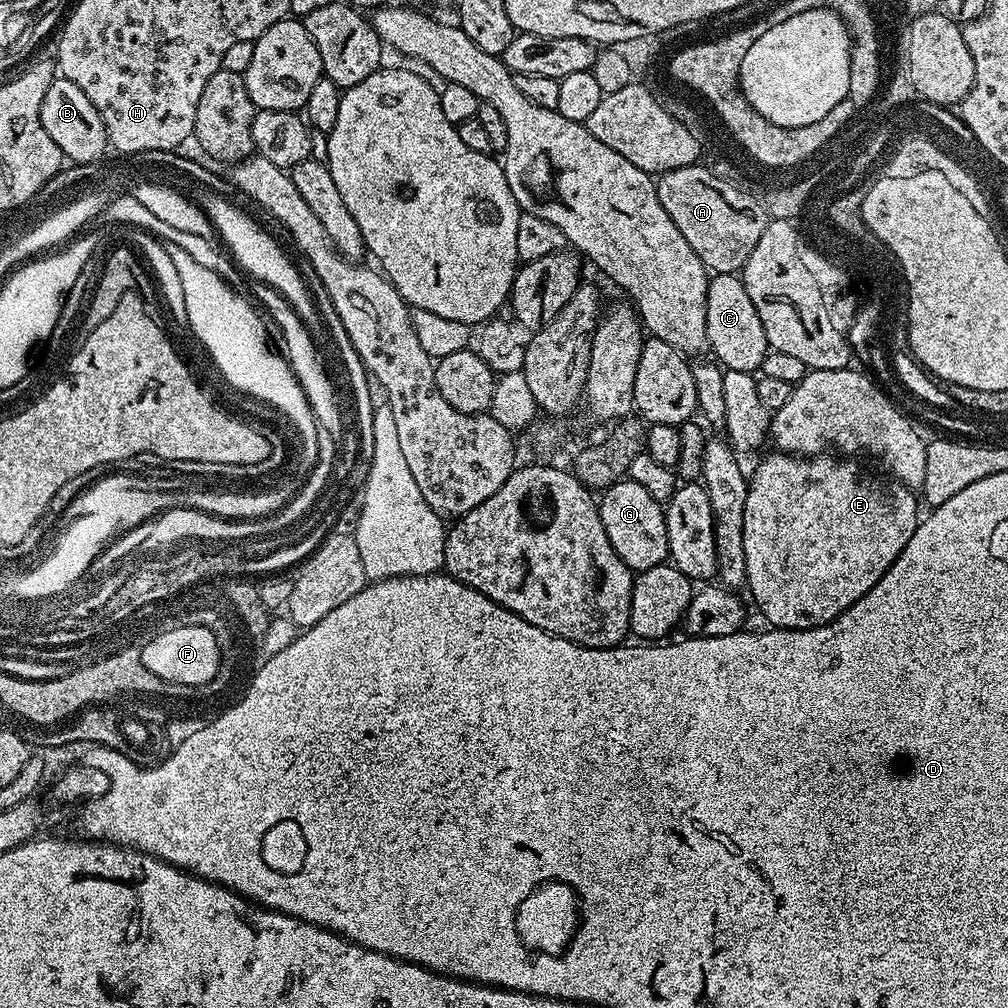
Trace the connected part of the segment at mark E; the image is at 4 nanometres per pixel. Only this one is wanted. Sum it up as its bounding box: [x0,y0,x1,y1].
[742,454,918,628]

